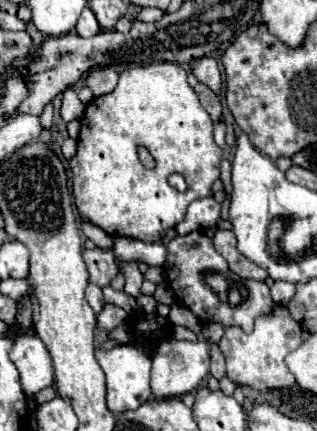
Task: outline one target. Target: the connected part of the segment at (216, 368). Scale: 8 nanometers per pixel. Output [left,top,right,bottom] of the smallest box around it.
[210,344,224,380]

